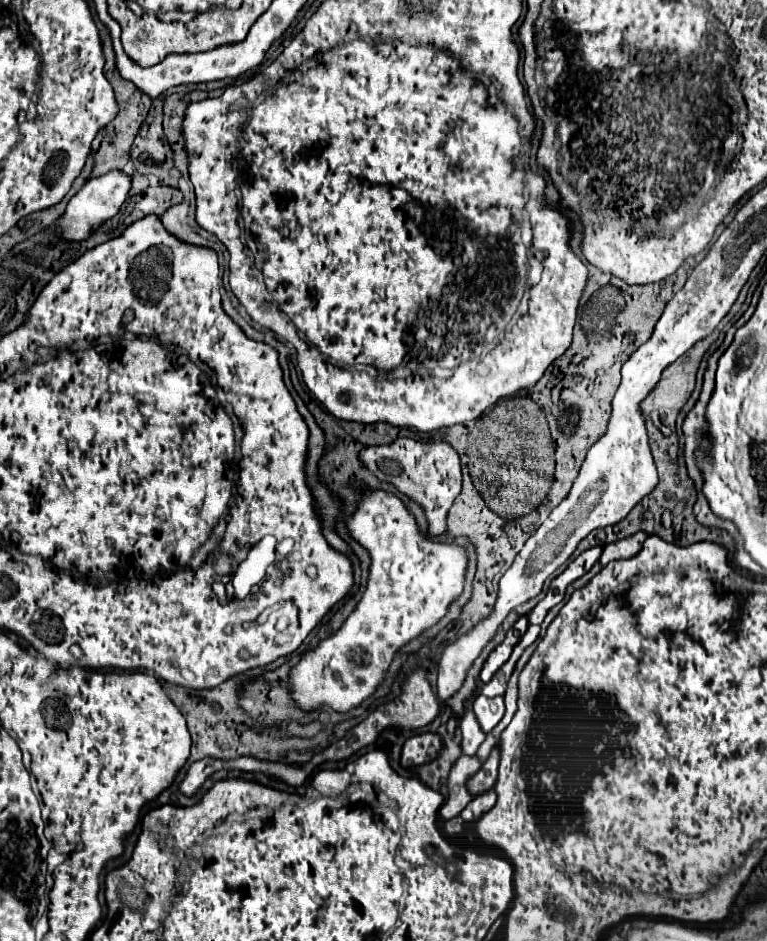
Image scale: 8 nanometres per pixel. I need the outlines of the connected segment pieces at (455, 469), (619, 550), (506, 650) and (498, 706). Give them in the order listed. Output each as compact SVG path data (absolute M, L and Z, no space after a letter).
M397 438L391 446L369 446L359 454L361 462L385 482L391 482L399 492L419 502L427 514L429 536L439 536L447 530L447 512L461 492L461 464L459 454L447 442L417 442L411 438Z
M637 532L625 540L619 540L619 542L613 542L613 544L607 544L603 546L603 554L599 558L601 566L607 566L611 560L619 560L619 558L631 558L635 556L639 550L641 550L641 544L645 542L645 534L643 532Z
M511 630L511 632L507 634L507 638L489 654L487 662L483 664L481 682L489 682L489 680L491 680L491 676L493 676L493 674L507 662L507 658L511 656L511 650L513 650L515 644L517 644L517 634L515 634L515 630Z
M477 696L473 702L473 712L481 730L485 734L491 732L491 728L497 726L497 722L503 718L503 696L497 696L497 698Z

